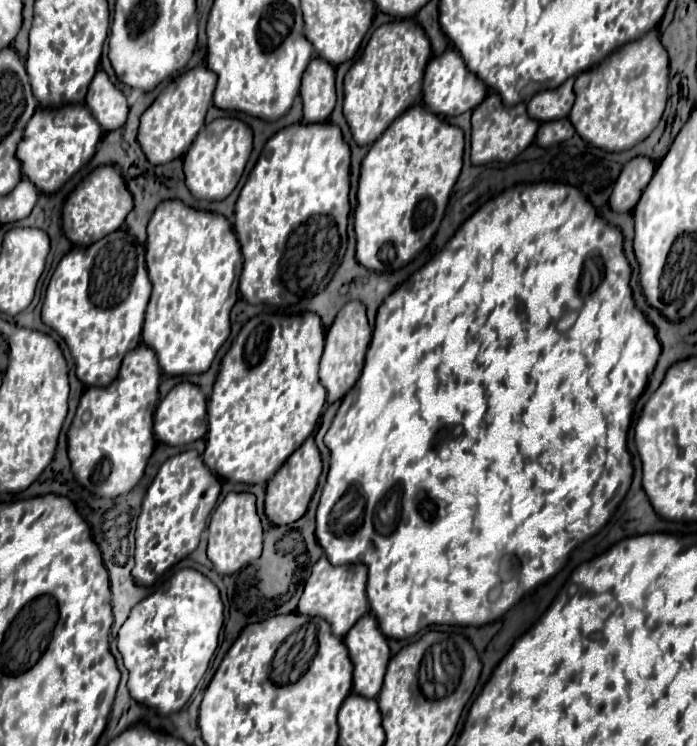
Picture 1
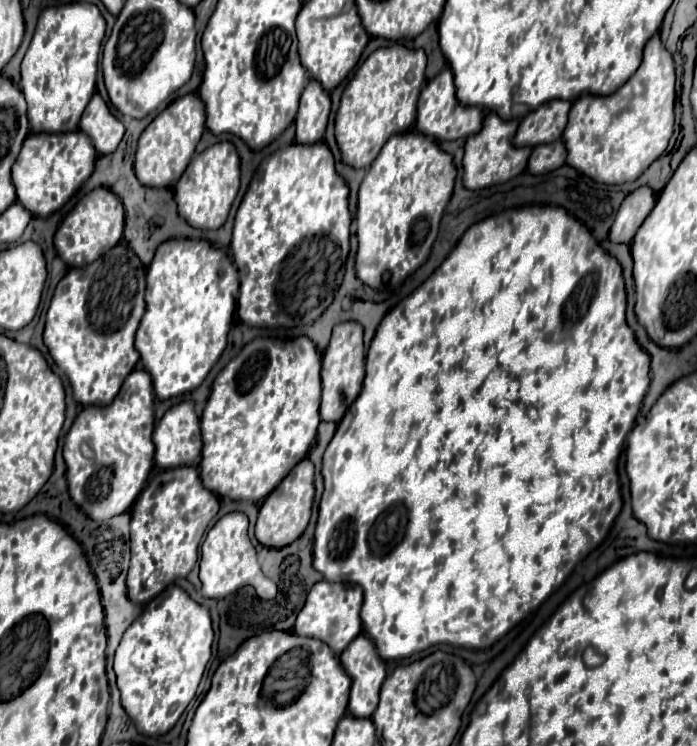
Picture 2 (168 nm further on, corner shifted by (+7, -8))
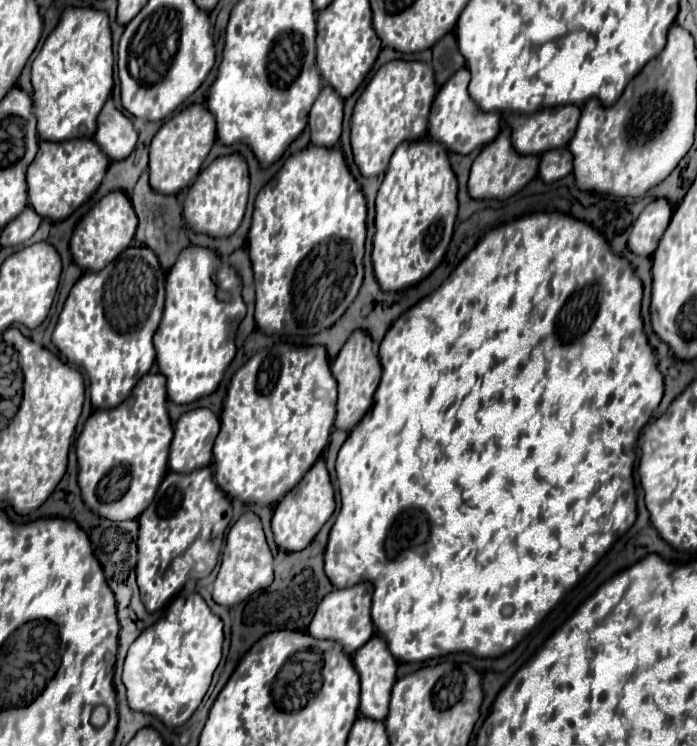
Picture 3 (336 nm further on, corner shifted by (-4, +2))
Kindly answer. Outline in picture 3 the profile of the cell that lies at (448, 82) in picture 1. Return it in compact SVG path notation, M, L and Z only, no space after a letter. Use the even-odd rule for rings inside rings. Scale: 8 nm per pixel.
M468 68L458 70L436 94L436 100L430 110L430 124L428 124L428 136L440 144L444 144L448 150L456 154L472 154L478 148L484 148L486 144L494 142L496 136L502 130L502 118L498 112L482 112L472 96L468 94L470 84L470 72Z

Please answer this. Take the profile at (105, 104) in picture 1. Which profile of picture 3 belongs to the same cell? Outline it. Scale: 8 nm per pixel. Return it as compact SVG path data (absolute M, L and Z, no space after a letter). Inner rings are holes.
M112 98L104 104L98 116L98 130L94 140L100 144L100 150L114 162L128 158L136 146L138 134L132 122L120 110L116 110Z

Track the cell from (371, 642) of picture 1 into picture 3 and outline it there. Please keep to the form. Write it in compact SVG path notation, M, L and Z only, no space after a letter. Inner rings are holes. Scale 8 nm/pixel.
M372 636L356 656L352 656L354 668L360 674L362 698L360 714L372 720L386 720L390 706L390 692L396 682L396 660L388 652L388 644L380 636Z

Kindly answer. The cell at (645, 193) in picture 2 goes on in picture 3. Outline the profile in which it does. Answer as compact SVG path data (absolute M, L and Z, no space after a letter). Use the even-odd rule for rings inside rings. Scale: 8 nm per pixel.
M664 198L646 206L646 210L638 216L638 220L632 226L628 248L638 256L650 258L656 252L658 242L670 224L670 218L672 206Z

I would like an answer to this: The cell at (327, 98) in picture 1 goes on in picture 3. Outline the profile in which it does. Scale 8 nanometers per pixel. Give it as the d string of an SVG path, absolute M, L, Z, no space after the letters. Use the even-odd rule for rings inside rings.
M324 86L316 104L312 106L310 112L310 142L314 146L324 146L332 148L338 144L340 134L342 134L342 118L344 118L344 102L332 88Z

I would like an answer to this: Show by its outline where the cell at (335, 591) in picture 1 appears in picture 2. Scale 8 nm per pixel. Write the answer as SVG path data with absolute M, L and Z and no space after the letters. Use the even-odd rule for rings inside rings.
M319 580L311 586L305 606L301 608L301 612L297 614L295 620L295 632L299 636L309 636L309 638L319 638L325 644L329 644L329 648L339 656L347 644L361 634L361 618L359 618L359 610L363 604L363 590L357 584L347 584L347 582L329 582L329 580Z

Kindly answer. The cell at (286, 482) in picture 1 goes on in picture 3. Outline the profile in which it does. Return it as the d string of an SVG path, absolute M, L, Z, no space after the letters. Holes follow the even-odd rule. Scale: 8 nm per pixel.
M320 458L308 470L304 480L300 480L300 484L296 488L292 488L292 492L288 492L276 504L274 516L272 516L274 542L284 552L300 552L300 550L304 550L314 540L314 536L320 532L320 528L328 522L328 518L334 514L334 508L336 508L334 488L330 484L330 476L328 476L328 470L324 466L324 460Z

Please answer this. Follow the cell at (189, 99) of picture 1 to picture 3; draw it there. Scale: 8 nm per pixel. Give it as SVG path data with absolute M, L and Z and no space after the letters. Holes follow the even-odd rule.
M192 104L170 118L150 144L150 186L158 194L178 194L198 176L212 144L216 140L216 120L200 104Z

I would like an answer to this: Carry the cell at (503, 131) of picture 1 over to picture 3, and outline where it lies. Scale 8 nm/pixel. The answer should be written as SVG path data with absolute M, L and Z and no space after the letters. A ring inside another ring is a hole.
M504 126L504 132L500 132L500 140L496 144L488 144L478 158L472 164L470 180L468 180L468 194L476 200L506 200L520 192L538 170L538 156L516 156L512 152L512 142L508 140L508 126Z

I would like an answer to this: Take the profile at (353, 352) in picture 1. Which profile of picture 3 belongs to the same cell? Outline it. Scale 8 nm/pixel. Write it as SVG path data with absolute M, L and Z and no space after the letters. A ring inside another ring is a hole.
M354 332L344 348L340 350L338 358L332 364L332 376L338 382L338 414L336 414L336 424L334 428L350 432L362 418L364 414L372 408L374 404L374 392L380 384L382 376L382 366L378 356L374 354L372 340L366 332Z

